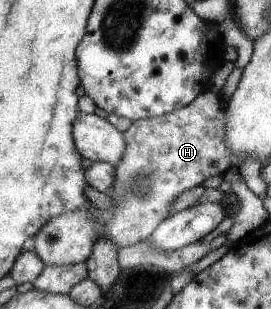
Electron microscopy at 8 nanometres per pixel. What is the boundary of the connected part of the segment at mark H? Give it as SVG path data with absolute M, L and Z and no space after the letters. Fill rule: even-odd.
M211 90L198 93L190 103L161 116L140 118L131 122L123 131L126 142L121 160L114 166L114 179L108 195L113 201L110 208L89 205L86 210L64 212L47 221L34 235L34 252L45 266L69 266L84 262L90 253L93 241L100 236L113 241L118 248L131 246L149 237L161 219L170 215L171 203L183 191L200 186L212 175L222 177L235 165L235 157L229 154L225 133L223 101Z

